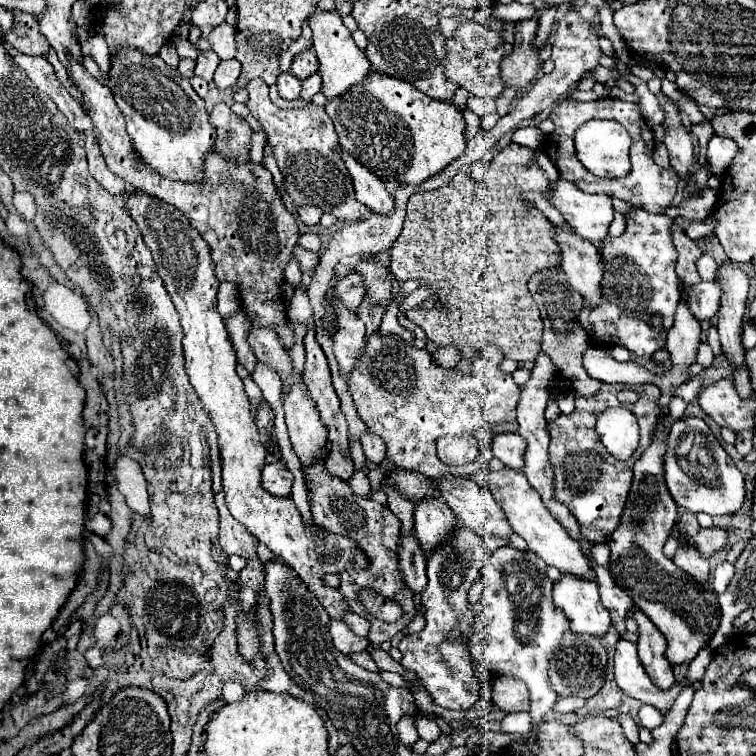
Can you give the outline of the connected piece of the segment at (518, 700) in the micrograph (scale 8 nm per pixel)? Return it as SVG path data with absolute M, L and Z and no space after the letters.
M496 678L492 684L494 704L504 712L522 712L528 710L528 690L512 678Z

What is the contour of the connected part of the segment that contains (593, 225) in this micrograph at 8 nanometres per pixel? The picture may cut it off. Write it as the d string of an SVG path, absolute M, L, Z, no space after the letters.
M560 178L556 184L552 184L548 202L562 212L566 222L582 238L594 244L602 244L608 236L614 208L612 200L606 194L584 194Z

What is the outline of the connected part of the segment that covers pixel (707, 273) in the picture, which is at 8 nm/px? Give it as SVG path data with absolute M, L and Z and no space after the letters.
M708 253L702 254L702 258L696 262L696 266L698 266L698 272L700 272L702 280L708 281L715 278L718 265Z

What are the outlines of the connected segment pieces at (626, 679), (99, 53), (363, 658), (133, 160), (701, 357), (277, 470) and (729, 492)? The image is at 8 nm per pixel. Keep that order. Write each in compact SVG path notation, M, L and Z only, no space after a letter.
M624 638L618 640L614 652L614 680L626 696L636 698L642 704L656 706L660 712L670 710L676 696L674 690L668 690L668 694L660 694L660 690L652 686L652 680L640 666L636 642L628 642Z
M98 32L94 38L82 42L82 54L84 56L92 56L98 62L102 74L104 76L108 74L108 68L110 68L110 50L108 50L108 44L106 44L106 38L104 38L102 32Z
M362 652L362 654L348 654L348 658L350 658L352 662L356 662L356 664L360 664L360 666L366 668L366 670L372 670L372 672L378 670L378 666L374 664L374 660L372 660L372 656L370 656L368 652Z
M72 62L68 76L84 94L90 110L88 114L100 136L98 146L110 172L126 180L132 188L150 196L156 194L156 198L162 198L182 210L210 246L218 280L234 282L240 288L244 310L254 318L254 322L258 326L274 328L284 346L290 348L294 344L294 332L286 322L286 300L280 296L280 284L300 230L294 216L280 202L276 186L272 184L272 174L262 164L236 164L234 160L226 160L222 154L210 152L204 158L204 176L198 186L192 182L168 180L146 164L132 148L132 140L126 132L126 120L116 106L110 88L94 80L78 62Z
M702 342L702 344L698 346L696 362L702 364L704 368L710 368L710 366L712 366L712 362L714 362L714 354L712 354L712 350L710 350L710 346L708 346L706 342Z
M282 460L268 462L262 470L262 488L274 496L290 496L292 474Z
M680 418L672 424L666 440L664 480L676 504L694 514L734 514L742 508L746 494L744 476L702 418Z

